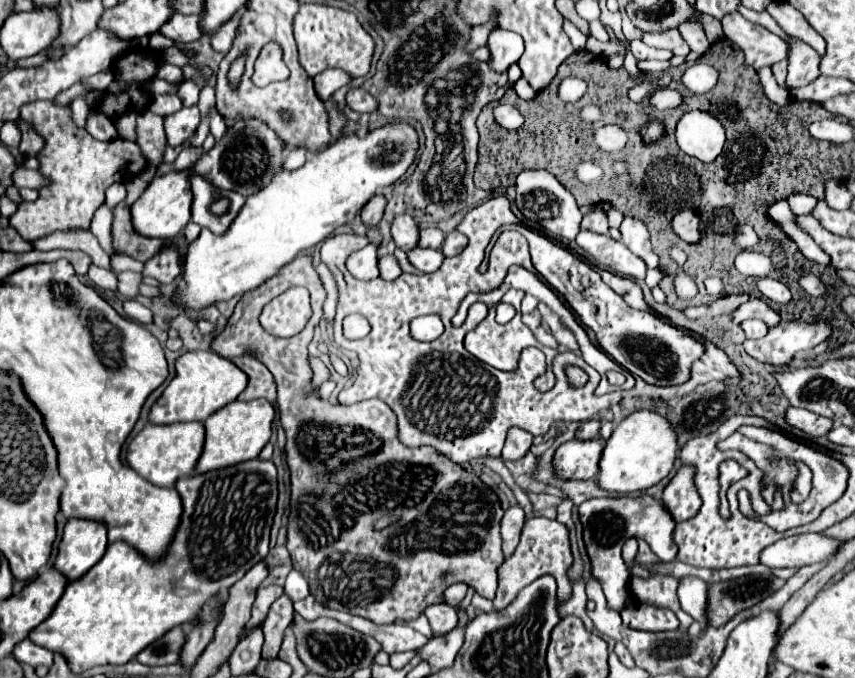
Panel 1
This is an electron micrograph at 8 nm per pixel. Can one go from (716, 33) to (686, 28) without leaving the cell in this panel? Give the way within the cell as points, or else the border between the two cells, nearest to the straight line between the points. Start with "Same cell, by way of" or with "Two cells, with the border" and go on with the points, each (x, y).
Two cells, with the border (701, 15), (700, 24), (703, 28), (704, 34), (706, 35), (706, 38), (708, 39), (708, 42), (711, 45)

